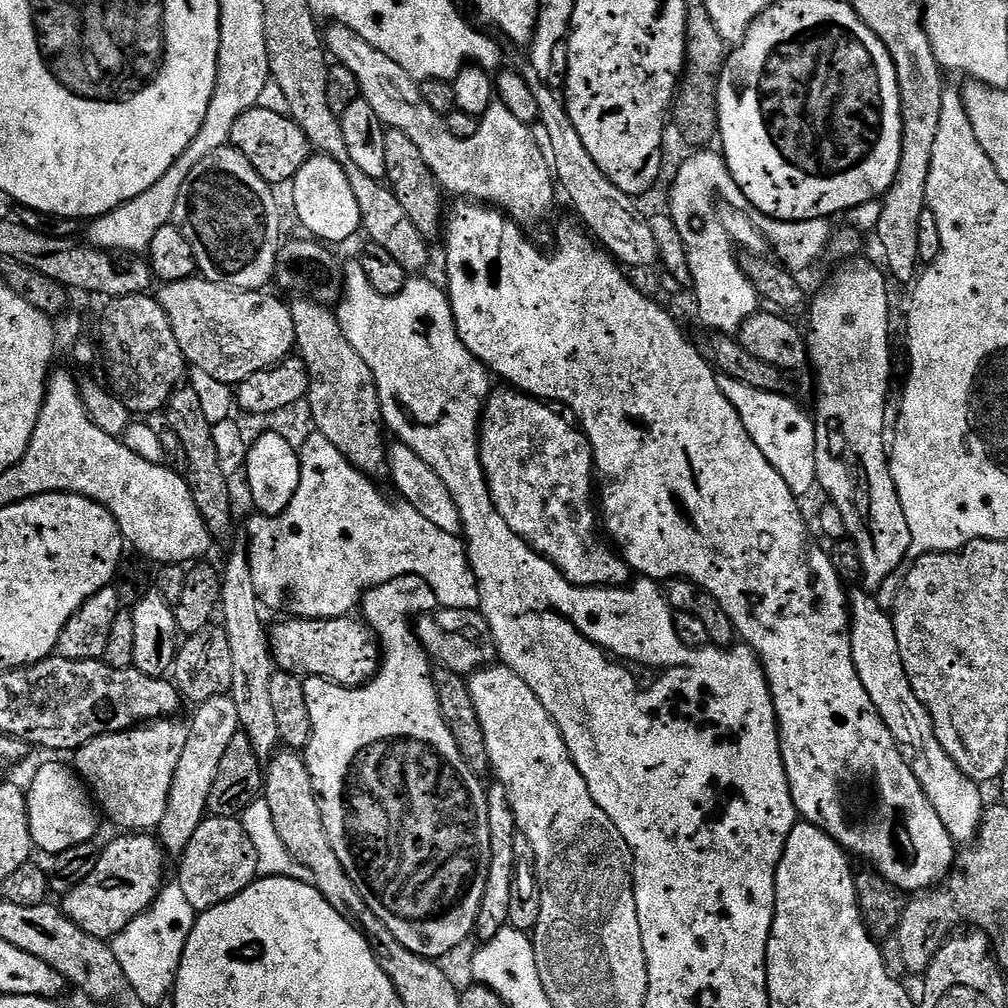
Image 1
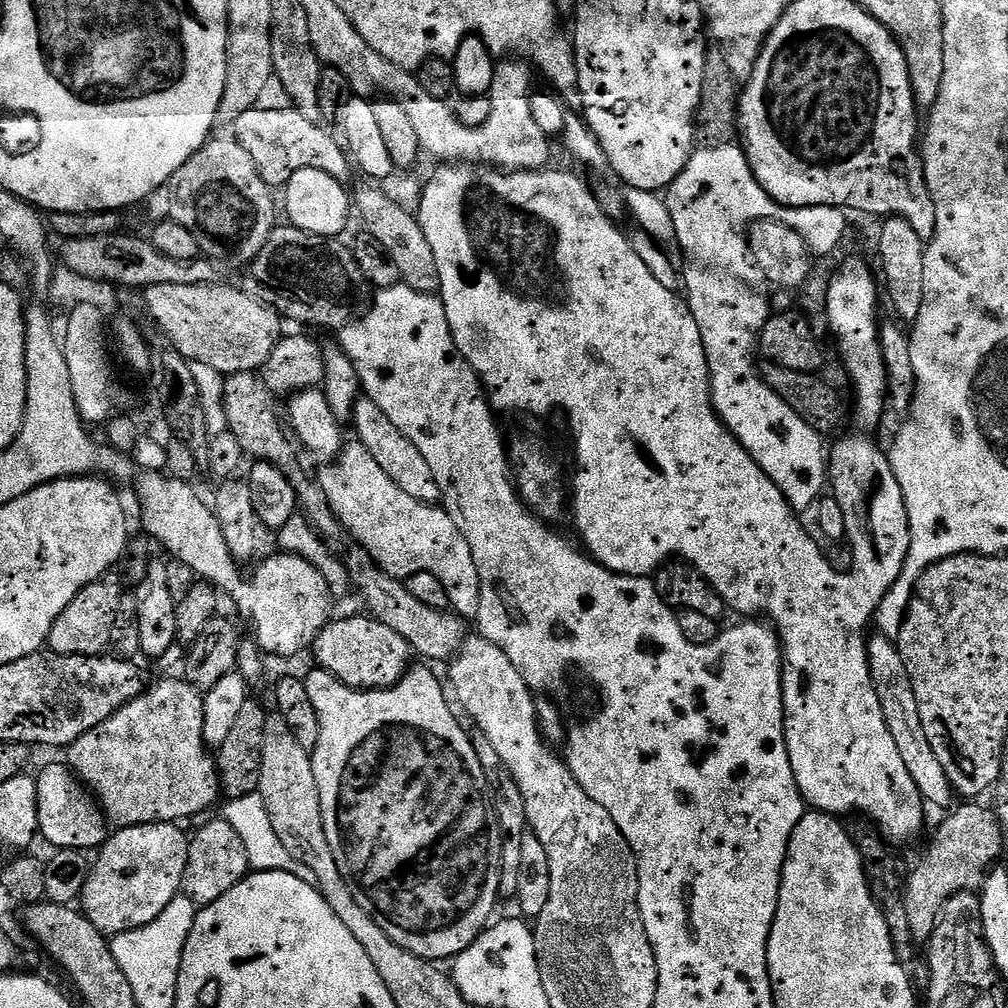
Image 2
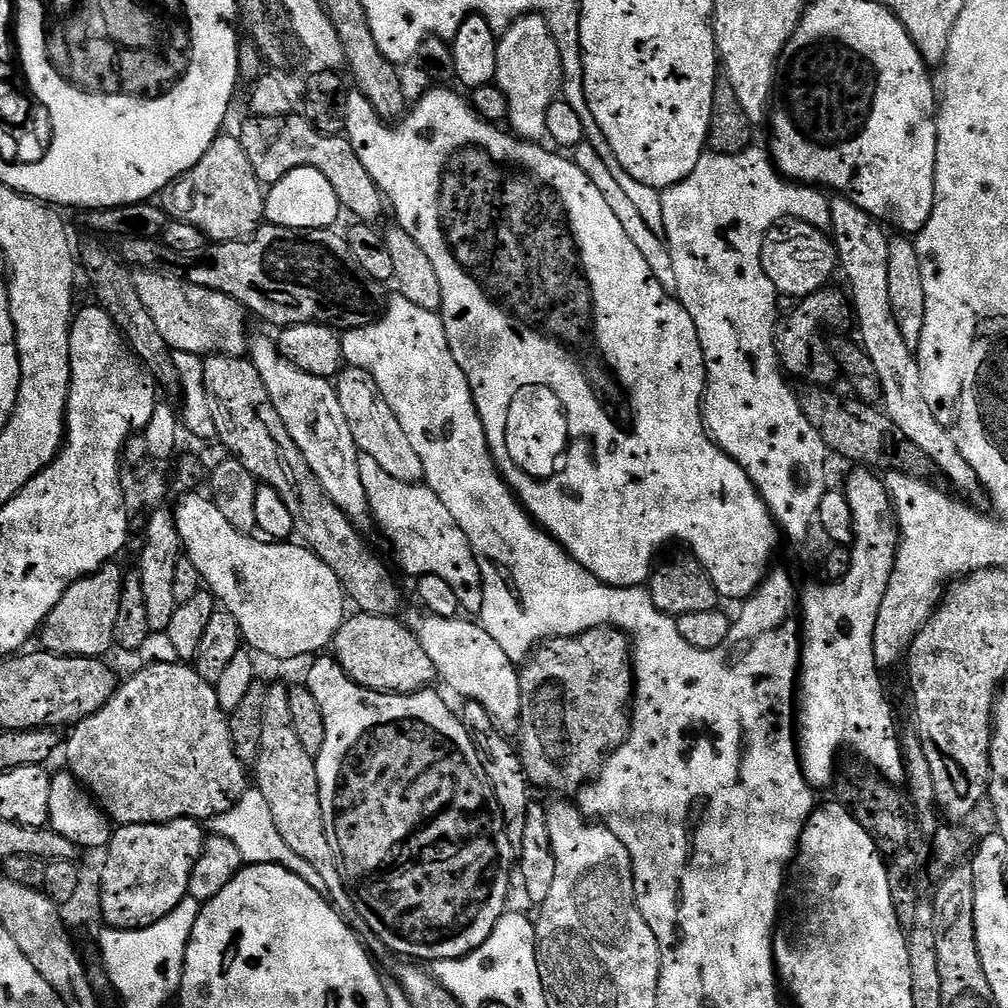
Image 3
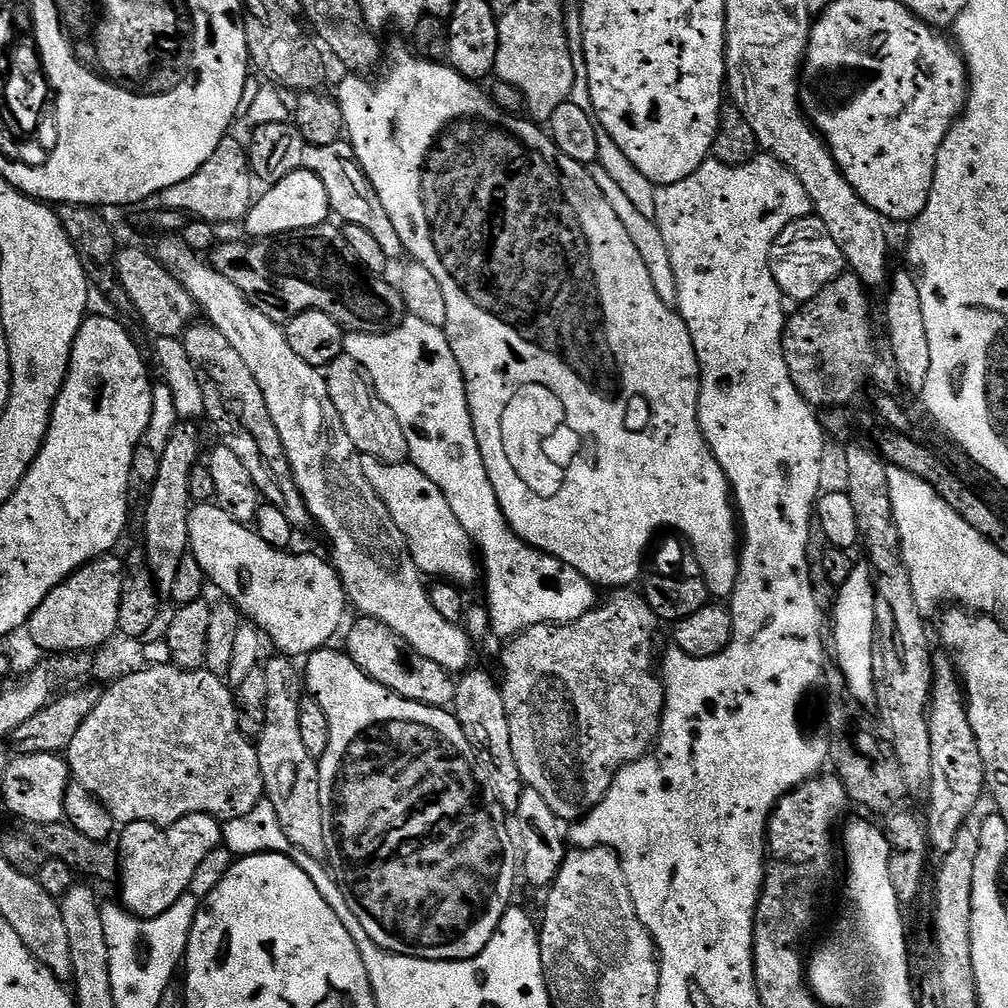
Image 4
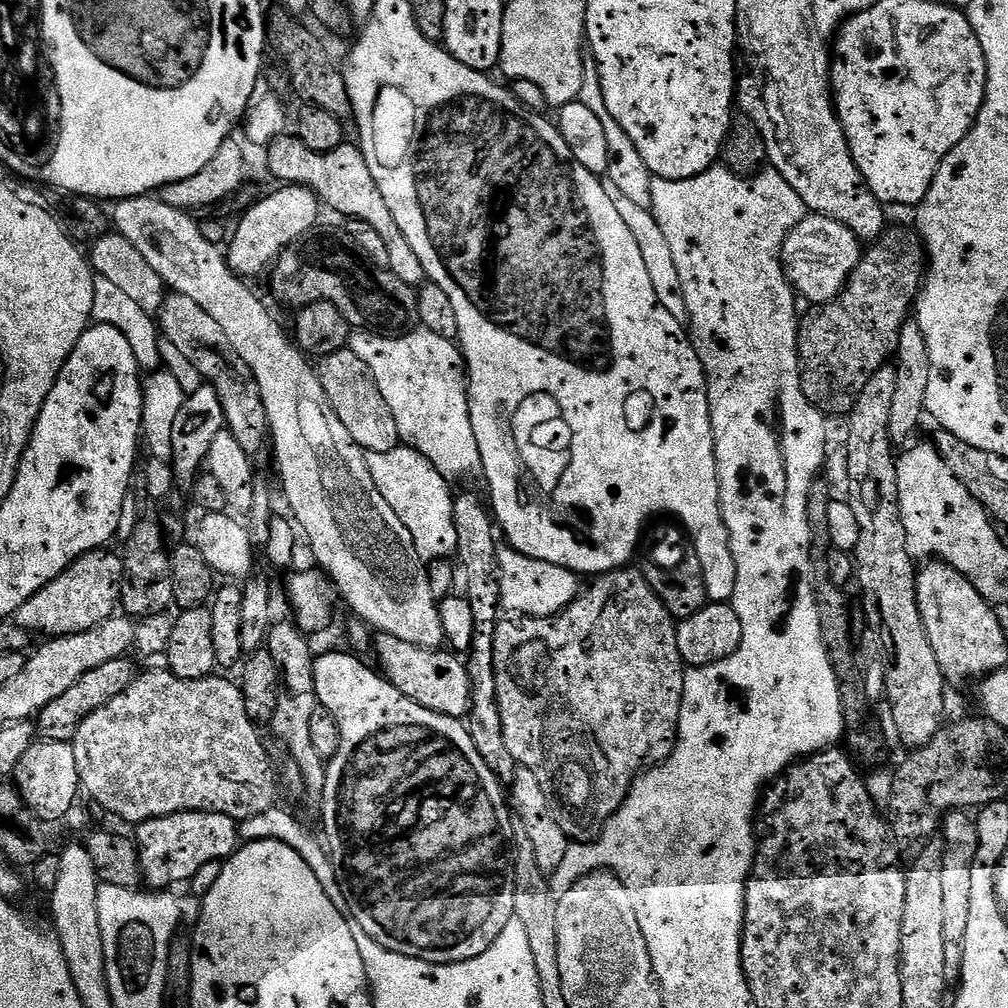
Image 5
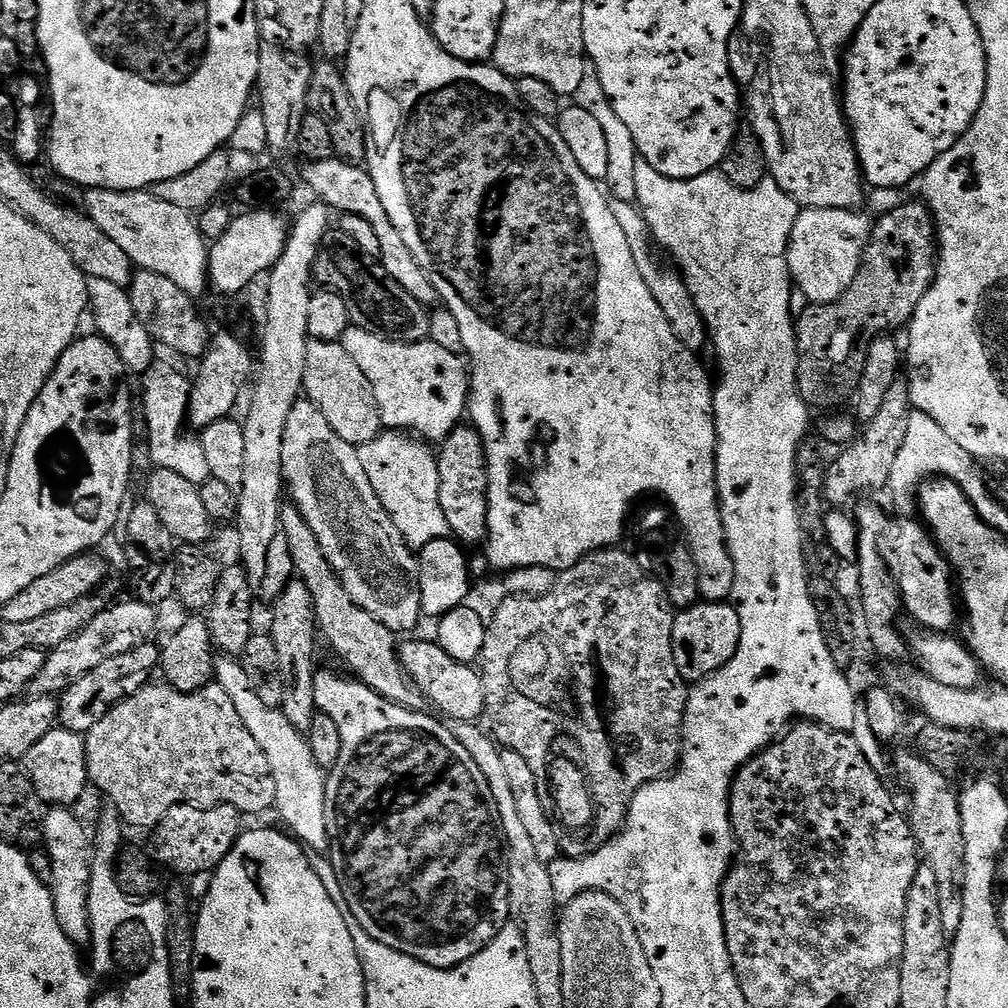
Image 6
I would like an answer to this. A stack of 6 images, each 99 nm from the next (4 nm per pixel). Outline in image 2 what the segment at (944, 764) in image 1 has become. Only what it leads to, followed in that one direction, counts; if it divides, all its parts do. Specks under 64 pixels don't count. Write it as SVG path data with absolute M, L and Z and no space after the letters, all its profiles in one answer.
M873 635L868 641L868 665L878 702L882 706L882 718L886 718L890 738L894 738L894 746L898 746L902 762L906 762L906 770L910 770L914 786L918 786L920 795L929 805L937 804L938 807L947 809L954 799L952 784L942 770L942 762L938 762L934 750L930 750L930 742L926 742L926 730L922 730L922 714L918 714L918 698L912 689L910 674L906 674L906 662L902 662L902 654L897 645L887 636Z

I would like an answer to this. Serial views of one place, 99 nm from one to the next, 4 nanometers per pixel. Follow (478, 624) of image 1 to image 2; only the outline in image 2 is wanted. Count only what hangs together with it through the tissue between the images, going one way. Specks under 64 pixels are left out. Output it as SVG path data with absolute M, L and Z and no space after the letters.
M352 546L342 556L344 569L354 592L364 599L364 604L372 619L390 626L390 630L402 634L417 657L425 656L428 660L451 661L464 647L470 629L467 628L465 617L457 616L455 611L442 608L431 608L426 602L418 602L414 594L408 592L408 585L403 579L381 572L374 558L359 546Z

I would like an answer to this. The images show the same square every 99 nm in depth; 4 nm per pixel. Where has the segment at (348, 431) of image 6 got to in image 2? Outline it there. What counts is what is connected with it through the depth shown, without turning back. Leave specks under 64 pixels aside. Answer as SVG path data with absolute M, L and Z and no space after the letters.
M361 398L356 401L350 424L356 427L355 439L358 443L370 450L374 462L382 466L382 471L405 494L410 494L410 498L418 498L418 502L423 504L436 506L441 503L438 482L434 482L434 474L426 458L418 454L418 446L414 446L414 442L410 442L410 438L406 438L406 434L402 434L402 430L398 430L398 426L394 426L394 422L390 422L390 418L386 418L386 414L382 414L382 410L372 400Z

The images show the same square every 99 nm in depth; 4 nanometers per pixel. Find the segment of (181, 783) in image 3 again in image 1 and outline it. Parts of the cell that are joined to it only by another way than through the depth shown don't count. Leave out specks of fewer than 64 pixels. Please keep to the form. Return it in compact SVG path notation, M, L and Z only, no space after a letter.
M180 718L149 720L125 732L111 732L86 742L74 753L74 768L105 817L108 815L120 830L144 834L159 829L187 737L188 724Z

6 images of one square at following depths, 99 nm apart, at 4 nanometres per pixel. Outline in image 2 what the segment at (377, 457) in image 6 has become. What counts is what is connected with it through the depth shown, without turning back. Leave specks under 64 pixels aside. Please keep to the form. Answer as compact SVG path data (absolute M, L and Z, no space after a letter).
M358 442L345 443L335 461L321 468L318 479L341 529L352 532L353 541L369 552L381 572L397 578L419 572L434 574L446 586L449 605L457 616L479 617L482 590L478 566L474 566L474 554L466 538L443 507L410 498L374 462L370 450Z

